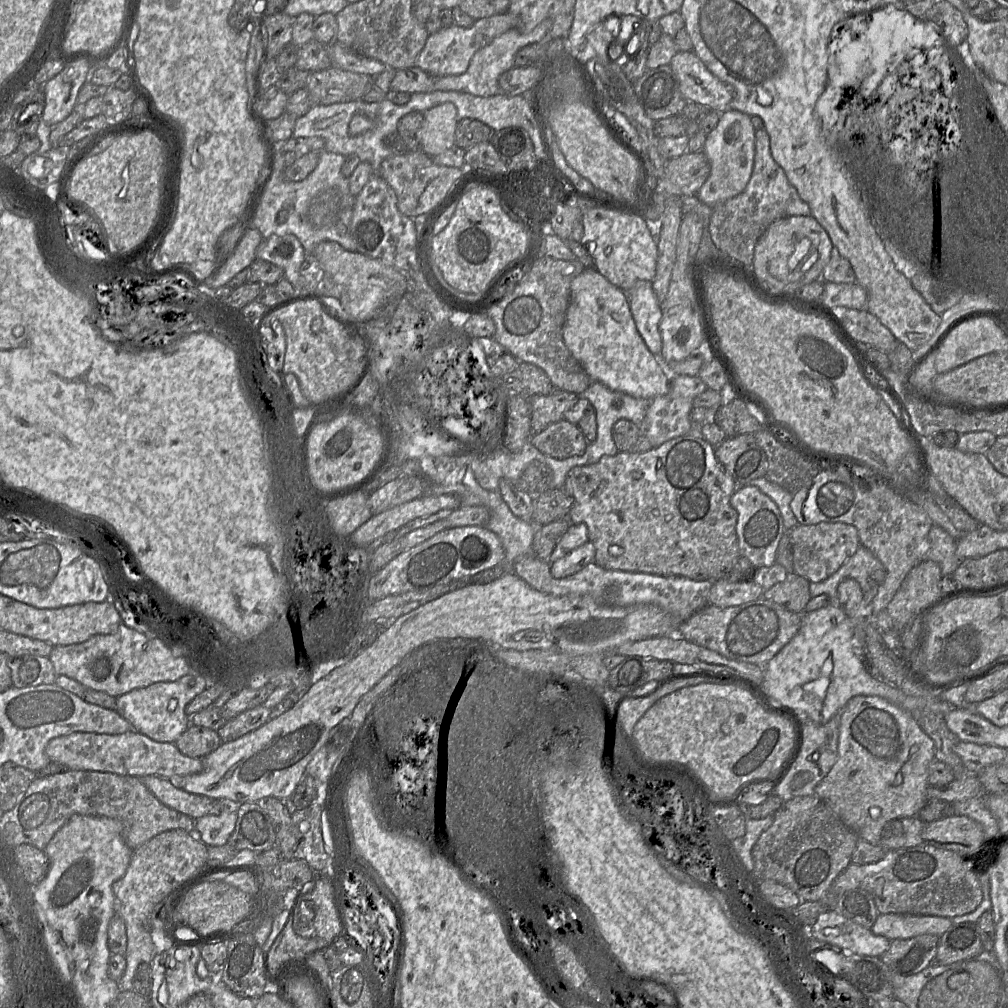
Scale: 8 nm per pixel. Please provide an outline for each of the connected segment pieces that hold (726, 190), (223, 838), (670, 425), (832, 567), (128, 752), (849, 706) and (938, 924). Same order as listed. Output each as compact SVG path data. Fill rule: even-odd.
M731 109L720 113L718 124L706 136L702 150L709 161L710 174L696 194L700 202L713 207L743 192L753 171L755 132L750 116Z
M220 799L222 811L218 815L205 815L195 820L199 839L207 846L222 846L227 843L235 828L240 804L229 799Z
M673 375L669 392L650 400L644 420L639 426L640 432L649 440L652 448L666 441L691 433L690 412L694 399L707 389L706 384L698 376Z
M821 522L814 525L797 524L791 530L792 571L809 582L821 582L835 573L860 547L857 529L846 523Z
M136 731L113 735L86 732L70 733L51 739L45 747L45 754L50 762L60 763L68 770L109 772L121 776L170 778L195 774L203 770L201 758L186 756L174 743L156 742Z
M879 696L852 697L840 713L838 756L814 792L860 839L880 845L881 833L889 821L917 816L927 801L928 769L934 760L934 742L911 713Z
M879 913L871 931L891 941L909 939L922 934L941 936L951 926L952 922L948 917Z

